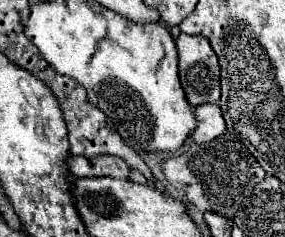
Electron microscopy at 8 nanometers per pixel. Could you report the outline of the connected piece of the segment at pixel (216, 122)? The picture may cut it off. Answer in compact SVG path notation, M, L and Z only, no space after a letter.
M204 103L194 107L194 117L198 121L196 129L190 133L190 141L194 143L208 143L224 133L226 125L220 113L220 107L216 103Z

